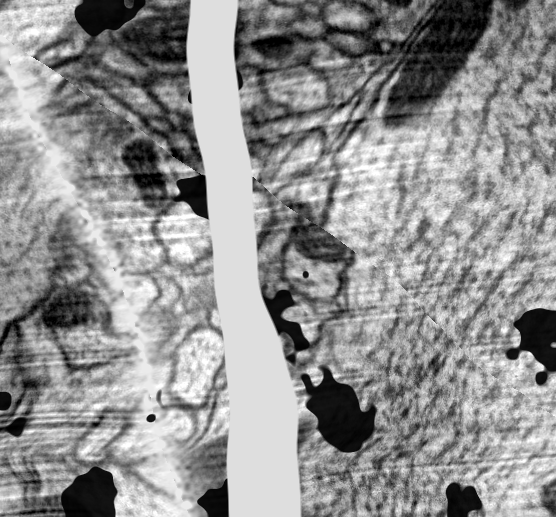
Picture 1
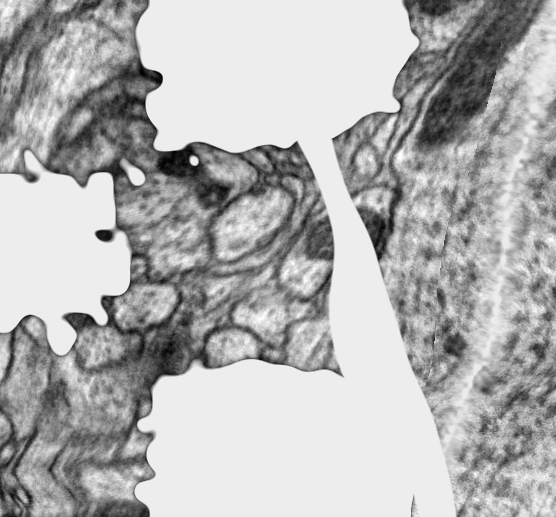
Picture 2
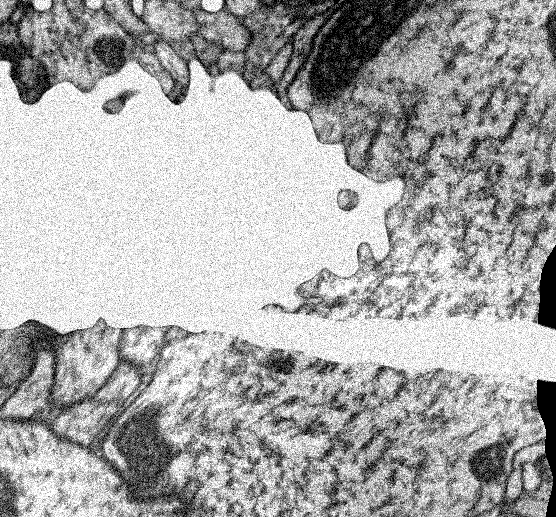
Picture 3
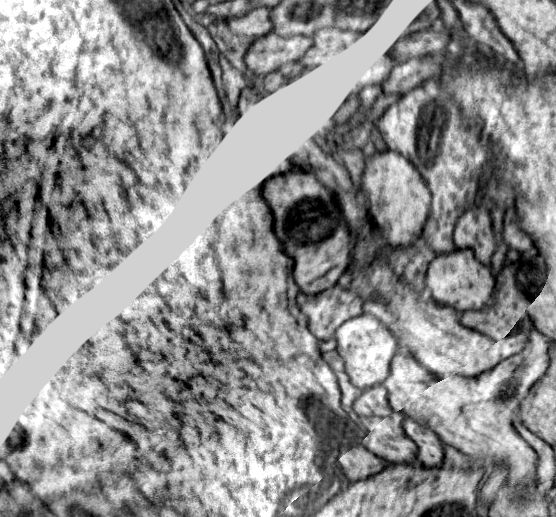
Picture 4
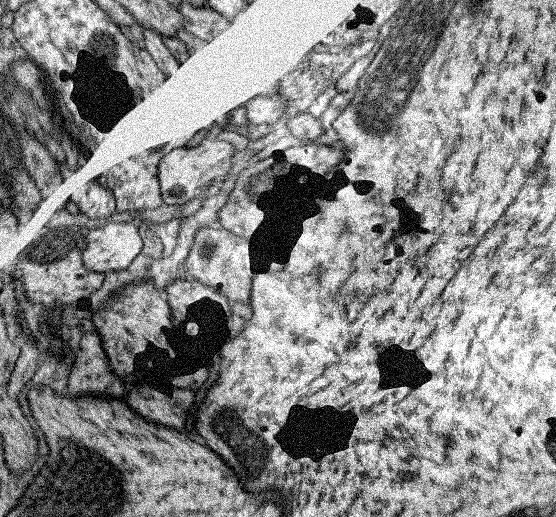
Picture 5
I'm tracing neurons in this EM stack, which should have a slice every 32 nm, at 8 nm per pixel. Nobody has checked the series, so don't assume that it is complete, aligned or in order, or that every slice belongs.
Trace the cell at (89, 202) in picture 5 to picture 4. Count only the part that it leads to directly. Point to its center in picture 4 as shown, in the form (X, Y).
(475, 228)

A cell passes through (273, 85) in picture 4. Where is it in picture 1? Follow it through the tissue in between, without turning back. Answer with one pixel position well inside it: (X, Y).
(285, 126)

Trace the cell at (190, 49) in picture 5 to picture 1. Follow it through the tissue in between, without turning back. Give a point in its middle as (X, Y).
(265, 112)

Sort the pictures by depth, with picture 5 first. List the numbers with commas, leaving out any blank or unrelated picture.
5, 3, 2, 1, 4

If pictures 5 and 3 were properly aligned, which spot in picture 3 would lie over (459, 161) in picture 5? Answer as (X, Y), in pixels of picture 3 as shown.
(408, 151)

